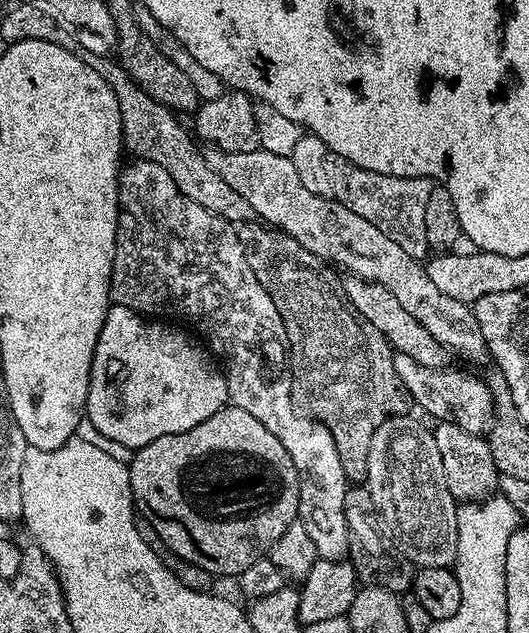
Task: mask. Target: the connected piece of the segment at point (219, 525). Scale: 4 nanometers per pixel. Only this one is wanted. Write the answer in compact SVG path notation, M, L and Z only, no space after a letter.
M231 404L223 406L221 410L214 412L214 416L202 420L202 424L194 424L194 428L186 432L158 436L158 440L150 440L150 444L135 451L131 457L132 462L127 463L127 468L132 489L132 505L136 507L137 514L146 516L146 520L150 520L158 536L162 536L164 543L174 552L178 552L182 560L190 560L190 564L198 564L198 568L206 568L206 572L210 572L213 576L220 576L220 574L239 576L255 561L267 556L274 548L274 540L278 540L278 536L282 536L282 532L286 532L286 528L290 528L290 524L297 521L301 481L300 474L294 468L294 460L290 460L290 452L282 448L282 440L278 440L278 436L274 436L274 432L270 432L270 428L262 424L262 420L254 420L250 412L242 412L242 408L237 406Z

